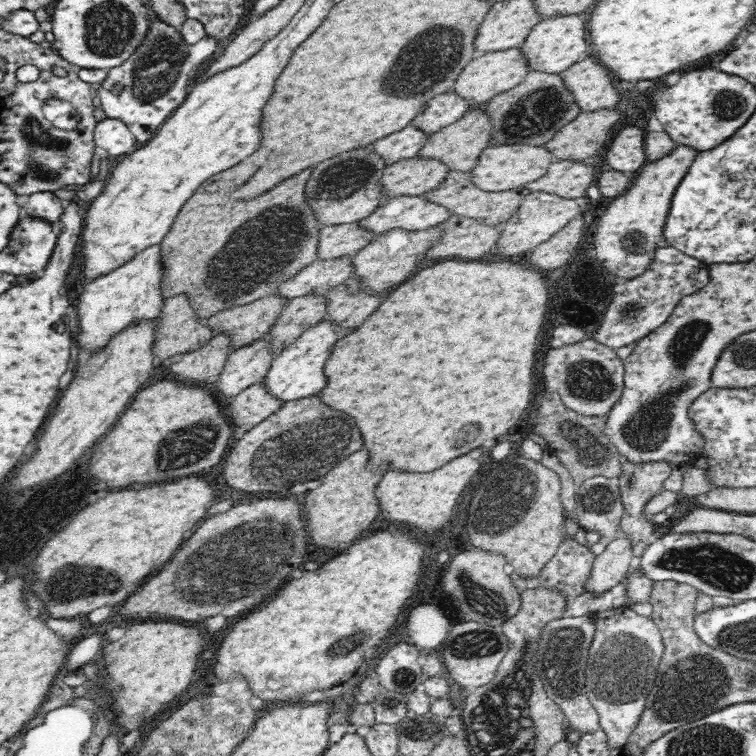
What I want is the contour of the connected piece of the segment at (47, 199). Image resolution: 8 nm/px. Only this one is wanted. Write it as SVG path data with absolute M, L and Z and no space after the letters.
M46 191L28 196L22 204L25 218L35 218L46 224L56 224L62 218L62 199L56 197L53 192Z

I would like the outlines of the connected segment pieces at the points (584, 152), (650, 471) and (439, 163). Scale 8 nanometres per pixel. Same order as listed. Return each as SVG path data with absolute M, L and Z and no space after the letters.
M619 106L583 110L576 120L566 124L546 146L553 150L556 160L586 160L586 158L596 157L600 148L604 148L604 144L612 138L614 130L622 122L622 118L624 118L624 114L620 112Z
M628 463L626 476L622 476L619 480L619 489L624 503L624 516L618 528L618 533L629 542L634 558L643 556L645 546L650 544L650 536L654 534L656 529L650 517L645 514L646 506L656 494L662 492L663 480L666 480L672 472L673 469L666 463L648 464L648 466L633 466L633 464Z
M419 154L388 166L382 188L388 197L424 195L444 183L450 172L450 165L444 160Z

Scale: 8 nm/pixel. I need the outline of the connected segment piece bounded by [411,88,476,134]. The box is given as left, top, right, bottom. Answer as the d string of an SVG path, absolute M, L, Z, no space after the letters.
M452 88L436 95L428 101L422 112L416 115L411 124L432 132L440 130L457 120L460 120L476 104Z

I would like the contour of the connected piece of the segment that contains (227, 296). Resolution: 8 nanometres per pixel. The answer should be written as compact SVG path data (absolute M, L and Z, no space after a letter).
M262 146L256 154L248 156L244 162L212 176L212 180L206 180L187 200L172 228L161 241L166 248L164 250L166 298L176 293L190 293L194 309L202 317L210 318L223 308L248 304L270 293L278 293L284 282L291 280L297 272L319 257L320 232L324 224L318 220L319 216L315 206L310 203L306 188L306 184L309 183L308 175L314 172L314 168L312 170L304 168L302 172L282 180L274 188L265 190L260 196L256 195L249 199L234 198L234 192L240 190L264 166L270 152L272 152L270 146Z

